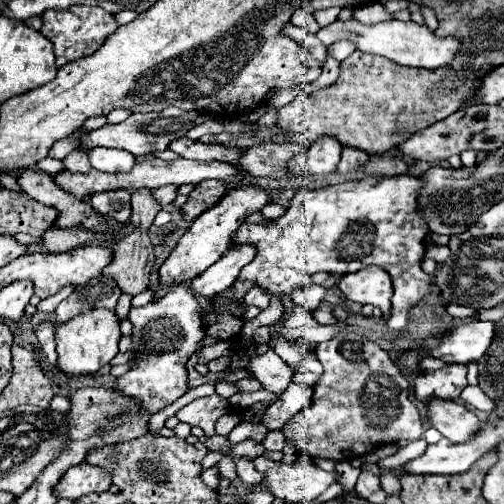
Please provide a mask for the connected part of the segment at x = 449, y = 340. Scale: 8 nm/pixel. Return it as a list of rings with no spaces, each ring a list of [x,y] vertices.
[[[459,323],[449,329],[443,343],[431,351],[447,363],[473,363],[489,349],[495,335],[495,323]]]

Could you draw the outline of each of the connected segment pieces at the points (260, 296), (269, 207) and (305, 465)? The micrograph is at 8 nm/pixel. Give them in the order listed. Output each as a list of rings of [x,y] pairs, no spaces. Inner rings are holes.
[[[251,287],[245,295],[245,305],[257,305],[261,309],[265,309],[269,305],[269,297],[265,295],[265,291],[261,287]]]
[[[267,203],[261,211],[259,211],[265,219],[277,219],[285,213],[285,207],[283,205],[277,205],[277,203]]]
[[[257,457],[259,471],[263,473],[261,485],[255,485],[253,491],[267,491],[275,499],[303,503],[317,499],[331,483],[335,483],[335,475],[319,469],[311,461],[297,459],[295,463],[269,461],[265,457]]]

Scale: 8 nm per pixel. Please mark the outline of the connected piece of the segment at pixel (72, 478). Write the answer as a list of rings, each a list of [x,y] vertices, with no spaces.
[[[81,463],[81,465],[65,471],[63,479],[57,481],[53,491],[59,499],[61,497],[79,499],[79,497],[89,495],[89,493],[107,491],[109,485],[111,485],[111,475],[103,467]]]

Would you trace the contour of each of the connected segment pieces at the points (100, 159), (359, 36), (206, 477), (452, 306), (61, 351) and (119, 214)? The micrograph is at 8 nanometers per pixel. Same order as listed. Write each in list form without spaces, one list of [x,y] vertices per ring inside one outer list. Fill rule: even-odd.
[[[97,147],[89,153],[89,161],[93,169],[103,173],[127,173],[135,165],[135,157],[123,149],[105,149]]]
[[[349,19],[347,23],[331,23],[323,29],[317,31],[317,37],[321,39],[321,43],[325,47],[329,47],[331,43],[339,41],[339,39],[349,39],[353,43],[357,43],[359,51],[365,53],[375,53],[375,55],[383,55],[399,65],[407,65],[407,67],[423,67],[423,69],[437,69],[437,67],[445,67],[449,65],[455,55],[463,49],[463,41],[457,37],[437,37],[427,25],[417,25],[413,21],[385,21],[385,23],[375,23],[375,25],[361,25],[355,19]]]
[[[214,465],[213,467],[204,470],[201,473],[201,479],[203,479],[204,483],[206,485],[209,485],[211,489],[219,492],[219,482],[221,479],[219,477],[219,471],[217,465]]]
[[[447,303],[447,305],[445,305],[445,311],[447,311],[453,319],[469,319],[469,317],[475,315],[475,309],[473,309],[473,307],[459,305],[459,303]]]
[[[89,309],[71,321],[57,327],[57,369],[67,377],[91,377],[117,355],[119,343],[119,319],[107,309]]]
[[[105,191],[91,197],[91,205],[109,217],[115,217],[121,223],[127,223],[131,217],[131,193],[129,191]]]

